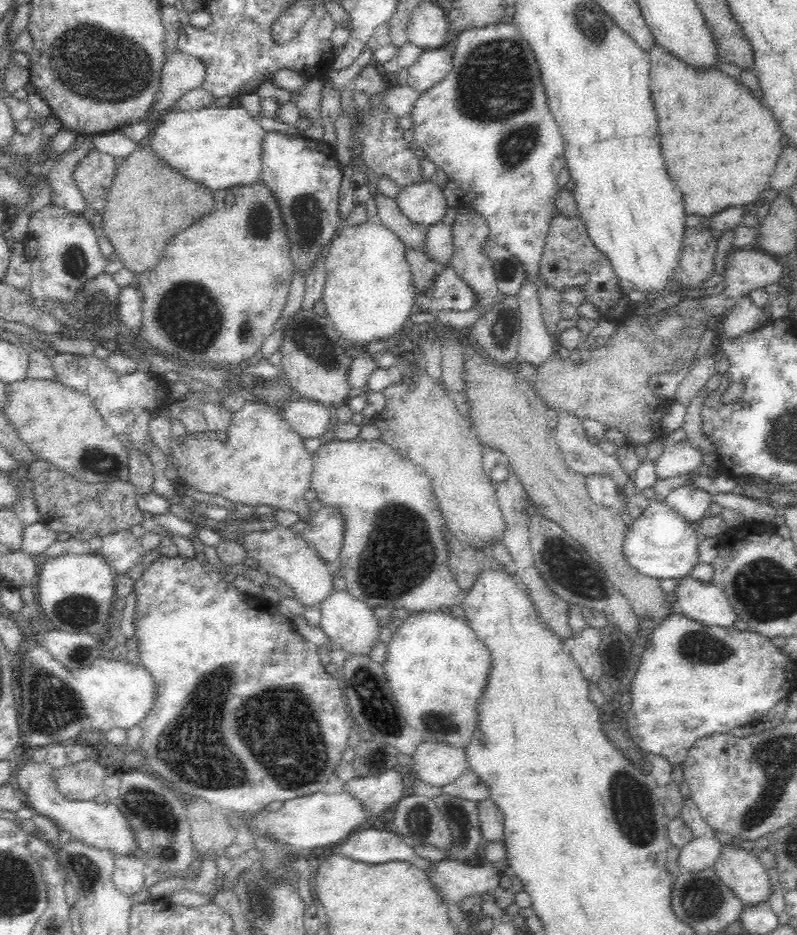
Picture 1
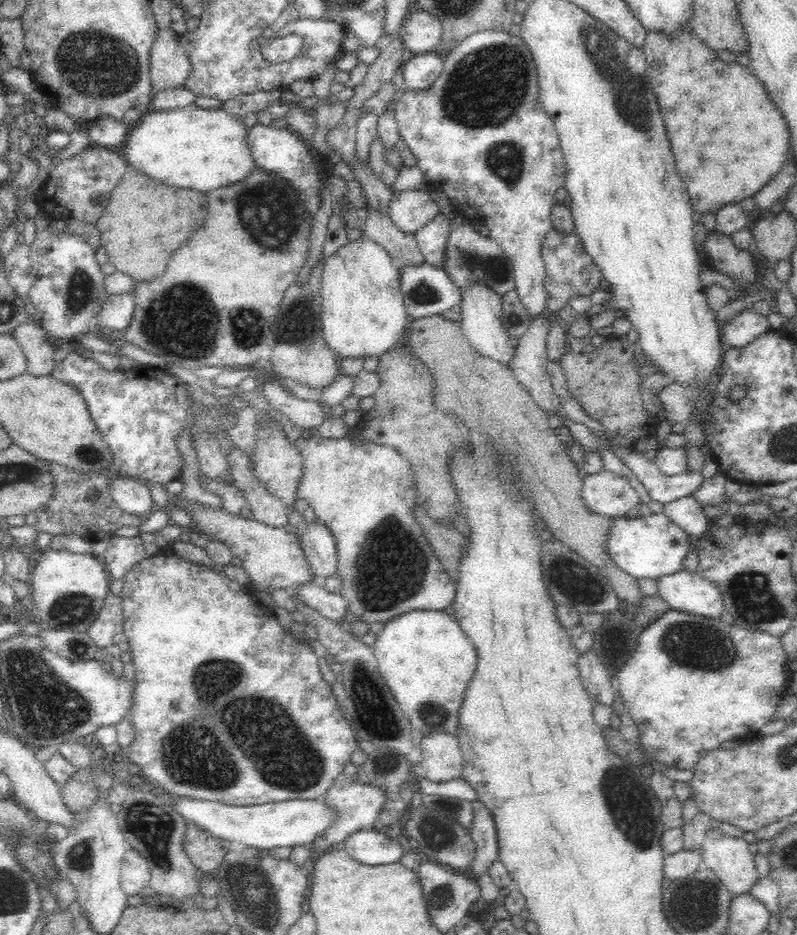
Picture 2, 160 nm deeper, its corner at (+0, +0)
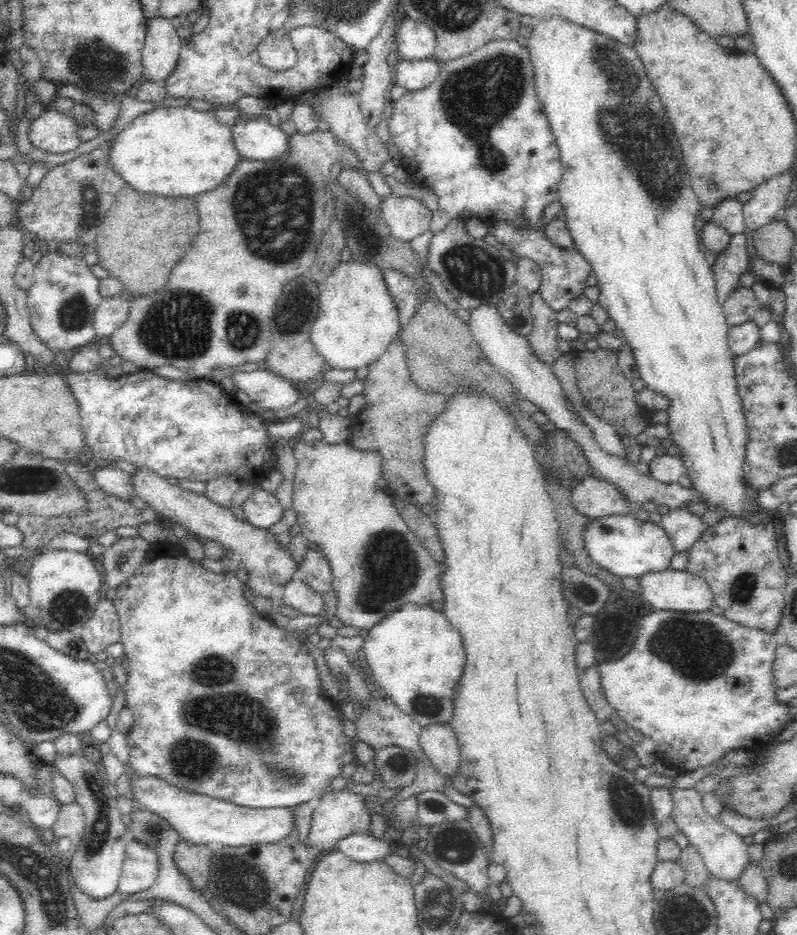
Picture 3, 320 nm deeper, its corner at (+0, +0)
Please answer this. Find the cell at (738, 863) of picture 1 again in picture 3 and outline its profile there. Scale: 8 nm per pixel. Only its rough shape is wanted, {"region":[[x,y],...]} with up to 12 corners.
{"region":[[673,789],[673,812],[708,876],[737,882],[749,845],[705,811],[695,789]]}

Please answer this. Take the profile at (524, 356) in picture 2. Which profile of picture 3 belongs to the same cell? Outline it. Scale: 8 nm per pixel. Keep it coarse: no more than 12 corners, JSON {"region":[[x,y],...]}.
{"region":[[540,292],[532,295],[533,325],[525,336],[540,363],[558,348],[558,319]]}

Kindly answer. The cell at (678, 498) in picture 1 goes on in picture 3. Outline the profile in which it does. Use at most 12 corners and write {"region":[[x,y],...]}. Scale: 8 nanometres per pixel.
{"region":[[686,507],[666,508],[660,524],[687,551],[709,527]]}

